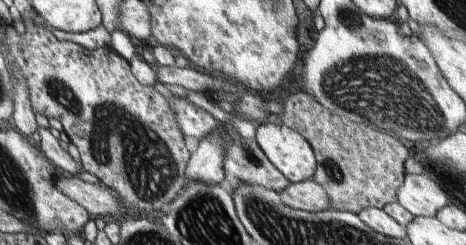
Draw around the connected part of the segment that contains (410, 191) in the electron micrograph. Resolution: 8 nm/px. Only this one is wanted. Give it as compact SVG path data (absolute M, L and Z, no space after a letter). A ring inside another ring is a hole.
M406 174L403 183L396 191L398 202L414 217L435 218L437 212L449 205L449 196L439 186L433 175Z

